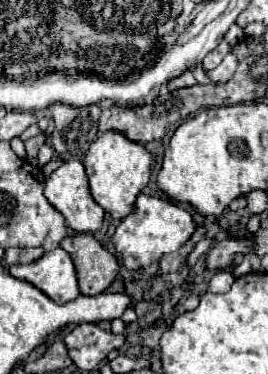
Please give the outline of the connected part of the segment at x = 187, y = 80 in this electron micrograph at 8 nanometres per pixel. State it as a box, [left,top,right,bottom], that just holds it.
[168,72,196,90]

